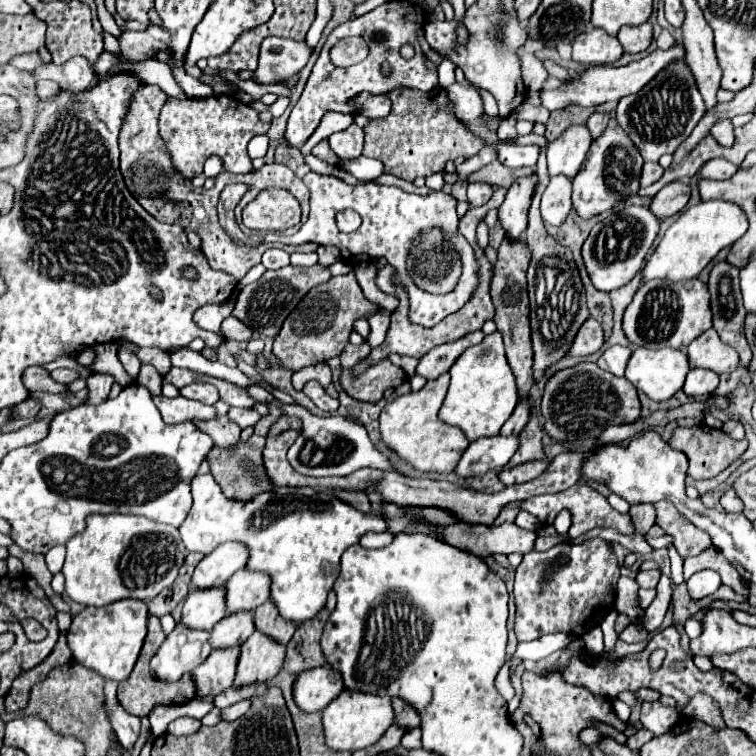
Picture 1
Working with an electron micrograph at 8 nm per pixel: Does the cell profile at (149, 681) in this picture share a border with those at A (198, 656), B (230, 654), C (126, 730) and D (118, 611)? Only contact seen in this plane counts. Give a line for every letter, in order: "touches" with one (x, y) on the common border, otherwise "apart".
A: touches (155, 675)
B: touches (193, 685)
C: touches (122, 706)
D: touches (139, 651)

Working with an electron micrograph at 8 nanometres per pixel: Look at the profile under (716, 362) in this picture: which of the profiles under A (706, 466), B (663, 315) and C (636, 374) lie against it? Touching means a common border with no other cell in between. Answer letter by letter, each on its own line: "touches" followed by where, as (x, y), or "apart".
A: apart
B: touches (697, 335)
C: touches (688, 359)

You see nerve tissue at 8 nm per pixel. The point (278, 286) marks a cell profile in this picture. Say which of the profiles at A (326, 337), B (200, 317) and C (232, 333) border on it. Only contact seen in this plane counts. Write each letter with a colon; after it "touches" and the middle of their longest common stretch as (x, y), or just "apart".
A: touches (298, 302)
B: touches (233, 305)
C: touches (243, 322)

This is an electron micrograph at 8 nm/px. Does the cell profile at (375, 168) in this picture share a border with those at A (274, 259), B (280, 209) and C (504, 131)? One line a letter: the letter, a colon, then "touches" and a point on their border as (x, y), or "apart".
A: apart
B: apart
C: apart

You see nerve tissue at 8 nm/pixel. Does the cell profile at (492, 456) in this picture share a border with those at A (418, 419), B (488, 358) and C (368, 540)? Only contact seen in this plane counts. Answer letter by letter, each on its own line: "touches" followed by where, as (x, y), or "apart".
A: touches (460, 456)
B: touches (484, 437)
C: apart

